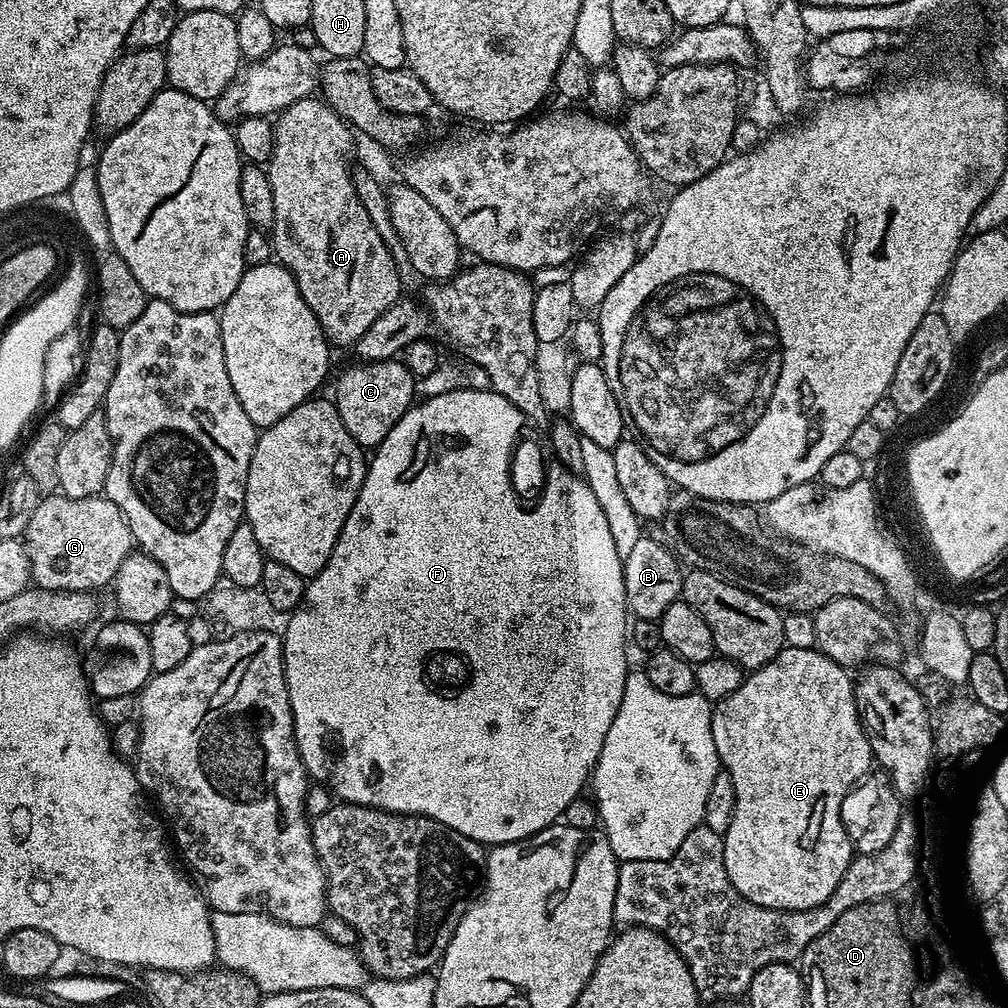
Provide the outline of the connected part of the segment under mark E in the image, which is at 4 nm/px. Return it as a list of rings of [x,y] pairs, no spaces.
[[[783,647],[780,653],[766,666],[749,671],[745,675],[742,686],[734,690],[725,700],[715,701],[712,709],[712,737],[714,746],[718,750],[723,771],[730,774],[734,782],[734,814],[730,818],[730,826],[722,833],[724,838],[724,865],[728,881],[750,902],[754,902],[763,908],[774,910],[798,910],[805,912],[811,908],[822,906],[830,894],[842,882],[842,874],[846,874],[849,864],[854,859],[854,849],[851,840],[848,839],[844,824],[840,821],[840,807],[846,793],[852,791],[861,780],[869,775],[874,768],[870,742],[864,733],[864,726],[860,723],[860,715],[856,709],[856,690],[853,677],[849,669],[843,668],[838,662],[831,660],[825,652],[816,648],[790,648]]]

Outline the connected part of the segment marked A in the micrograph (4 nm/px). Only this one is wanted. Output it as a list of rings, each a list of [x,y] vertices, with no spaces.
[[[309,98],[307,100],[299,100],[294,102],[283,112],[279,113],[274,120],[274,131],[276,141],[272,147],[272,158],[266,165],[266,171],[270,178],[270,191],[274,193],[274,222],[270,229],[270,239],[272,242],[272,251],[275,259],[284,267],[290,270],[290,274],[298,282],[298,290],[302,294],[302,298],[306,298],[306,306],[310,306],[310,310],[314,310],[314,318],[318,318],[318,322],[324,331],[324,337],[328,340],[329,345],[348,344],[355,345],[358,338],[362,338],[362,334],[366,334],[366,330],[370,330],[370,326],[374,326],[374,322],[387,310],[390,305],[395,304],[401,299],[402,283],[400,281],[399,271],[396,269],[394,258],[391,257],[390,250],[386,243],[379,237],[378,231],[370,222],[369,214],[366,214],[366,209],[362,206],[362,202],[355,193],[354,182],[352,181],[352,173],[349,168],[348,151],[353,151],[354,132],[347,120],[341,118],[330,107],[325,104],[323,99]]]

